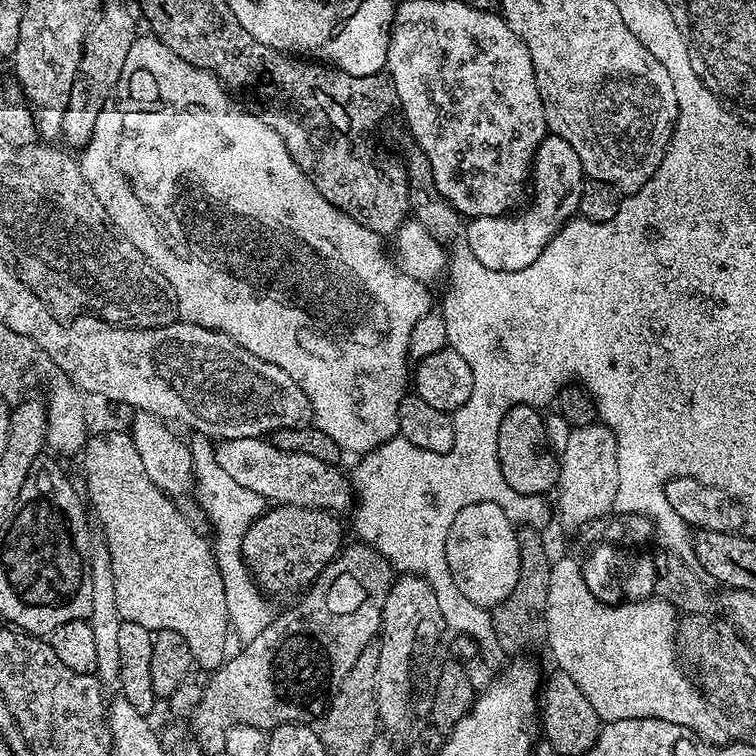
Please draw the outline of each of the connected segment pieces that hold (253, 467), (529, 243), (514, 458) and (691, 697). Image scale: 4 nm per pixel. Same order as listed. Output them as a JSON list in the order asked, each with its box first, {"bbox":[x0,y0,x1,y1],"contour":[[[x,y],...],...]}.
[{"bbox":[215,436,354,514],"contour":[[[255,436],[254,438],[238,438],[222,440],[215,445],[216,460],[238,482],[238,486],[246,486],[246,490],[254,490],[254,494],[264,497],[265,501],[277,505],[294,507],[327,509],[333,514],[341,514],[353,507],[354,489],[349,477],[339,471],[339,467],[318,462],[318,458],[310,458],[310,454],[290,454],[278,450],[271,439]]]},{"bbox":[463,134,586,272],"contour":[[[548,134],[538,146],[536,156],[532,160],[532,170],[530,173],[530,196],[532,201],[528,204],[525,212],[521,210],[513,211],[511,214],[503,216],[473,216],[467,221],[463,229],[463,239],[470,246],[474,258],[482,262],[490,270],[499,272],[513,272],[522,270],[546,250],[546,246],[552,241],[554,234],[563,224],[569,223],[580,211],[580,195],[586,177],[582,170],[582,162],[578,162],[578,154],[574,154],[574,146],[562,138]]]},{"bbox":[494,404,560,497],"contour":[[[519,404],[506,410],[502,426],[498,426],[498,438],[494,443],[498,450],[500,473],[508,485],[523,496],[543,497],[544,492],[551,493],[557,487],[560,479],[558,456],[548,445],[544,421],[541,409]]]},{"bbox":[544,556,730,744],"contour":[[[564,556],[561,560],[557,559],[550,570],[550,591],[546,597],[544,627],[546,629],[546,645],[548,644],[549,650],[552,651],[553,658],[556,659],[556,663],[554,663],[555,667],[565,671],[566,674],[570,674],[574,682],[578,684],[578,689],[582,690],[587,701],[594,706],[594,710],[600,715],[601,721],[611,722],[614,720],[624,720],[628,716],[630,718],[653,716],[659,720],[674,722],[678,726],[686,726],[686,730],[694,730],[694,734],[698,734],[698,738],[702,738],[711,744],[729,743],[730,732],[720,713],[709,704],[707,696],[705,696],[703,691],[694,683],[693,677],[691,675],[684,676],[683,670],[676,665],[676,656],[678,660],[678,645],[675,634],[678,627],[678,613],[673,605],[670,605],[665,602],[665,600],[659,598],[633,600],[631,602],[621,602],[619,604],[604,604],[598,598],[594,598],[594,594],[590,594],[590,590],[584,581],[581,561],[579,559],[571,560],[570,557]]]}]

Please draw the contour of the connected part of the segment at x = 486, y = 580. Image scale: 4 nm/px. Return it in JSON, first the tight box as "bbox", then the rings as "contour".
{"bbox":[446,502,521,607],"contour":[[[480,502],[463,507],[447,535],[446,558],[458,590],[475,605],[495,607],[517,585],[521,560],[514,522],[497,503]]]}

